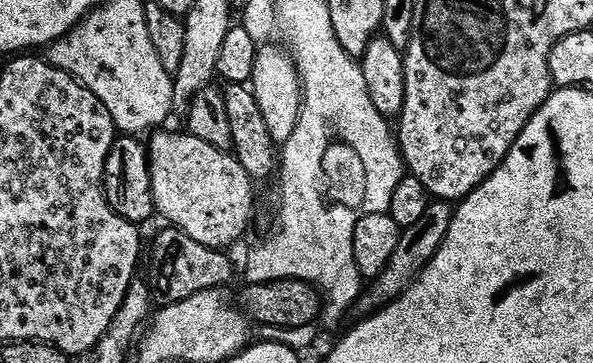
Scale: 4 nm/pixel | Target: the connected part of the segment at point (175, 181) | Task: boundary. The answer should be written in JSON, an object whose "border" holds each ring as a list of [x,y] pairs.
{"border":[[[186,132],[163,133],[152,133],[151,143],[148,141],[145,146],[147,160],[151,165],[151,187],[158,217],[163,217],[168,227],[185,232],[185,236],[193,236],[197,244],[205,244],[214,250],[231,248],[227,246],[233,245],[251,222],[256,189],[253,179],[245,172],[245,168],[241,168],[234,153],[213,148],[213,144],[205,144],[205,140],[197,140],[197,136]]]}

